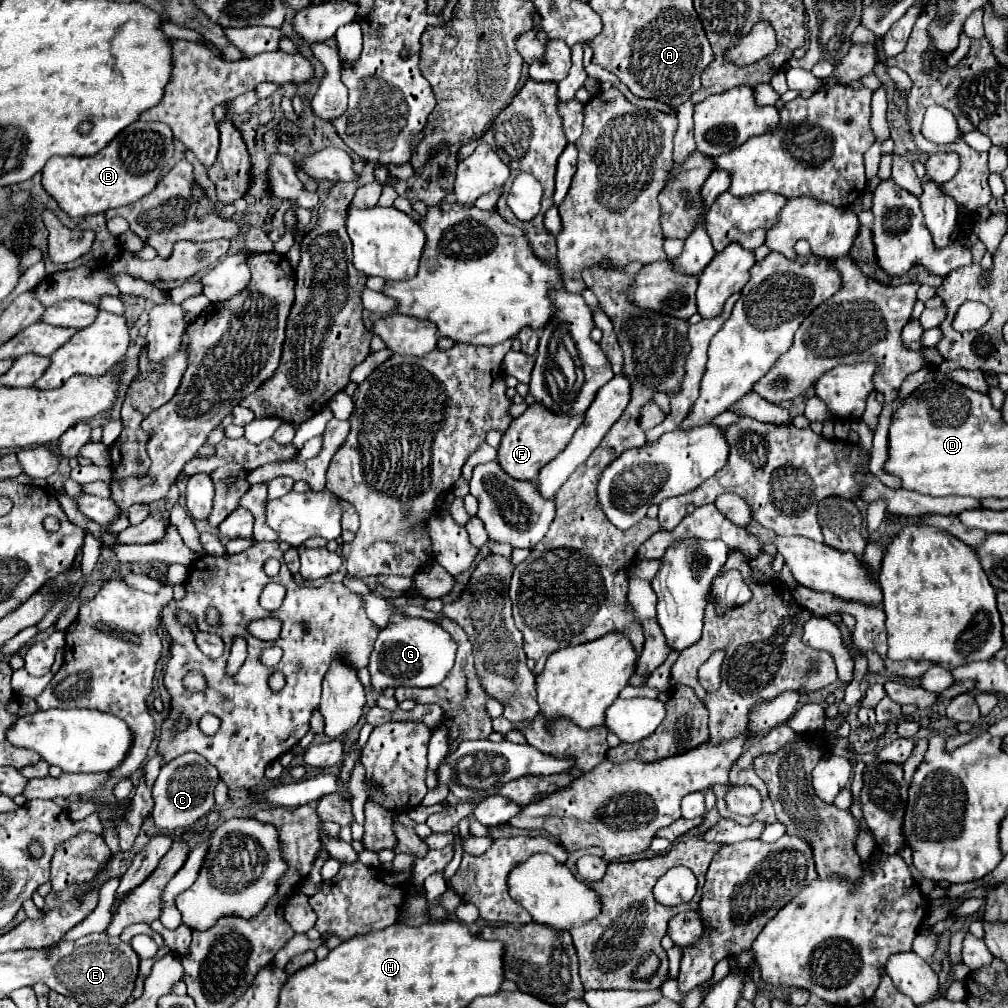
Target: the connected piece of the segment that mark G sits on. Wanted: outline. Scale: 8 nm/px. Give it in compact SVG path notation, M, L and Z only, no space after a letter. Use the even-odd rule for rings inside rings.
M394 616L388 628L382 628L374 652L370 656L372 686L382 692L386 686L436 686L452 670L456 654L456 642L436 622L412 616Z

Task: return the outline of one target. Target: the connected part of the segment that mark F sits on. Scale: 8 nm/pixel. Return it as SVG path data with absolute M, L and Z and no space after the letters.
M540 404L528 406L526 412L512 420L508 430L502 434L502 442L498 446L498 464L516 480L536 480L536 472L568 446L582 420L582 416L556 416L546 408L540 408Z

